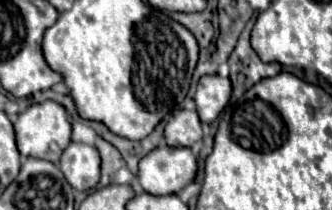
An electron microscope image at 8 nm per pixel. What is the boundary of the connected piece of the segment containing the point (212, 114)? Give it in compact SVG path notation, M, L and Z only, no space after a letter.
M203 75L195 91L197 113L203 123L213 123L231 97L231 81L219 75Z

